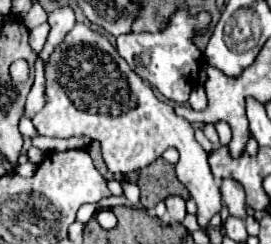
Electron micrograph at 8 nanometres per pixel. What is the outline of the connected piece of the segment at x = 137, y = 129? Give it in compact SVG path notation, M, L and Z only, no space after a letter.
M76 23L74 29L66 33L66 39L54 49L54 55L50 55L44 77L46 77L46 89L44 89L46 105L32 119L40 135L46 135L46 137L88 135L96 139L100 143L102 157L110 173L130 173L130 171L148 167L152 161L161 157L168 147L174 147L180 153L178 179L184 183L184 187L190 191L192 199L198 205L198 223L208 225L210 217L220 213L222 209L220 189L210 171L208 155L194 139L192 125L180 115L176 115L170 103L164 103L154 95L152 85L140 79L128 67L128 63L118 55L116 47L112 47L104 35L100 35L98 31L94 31L84 23Z

